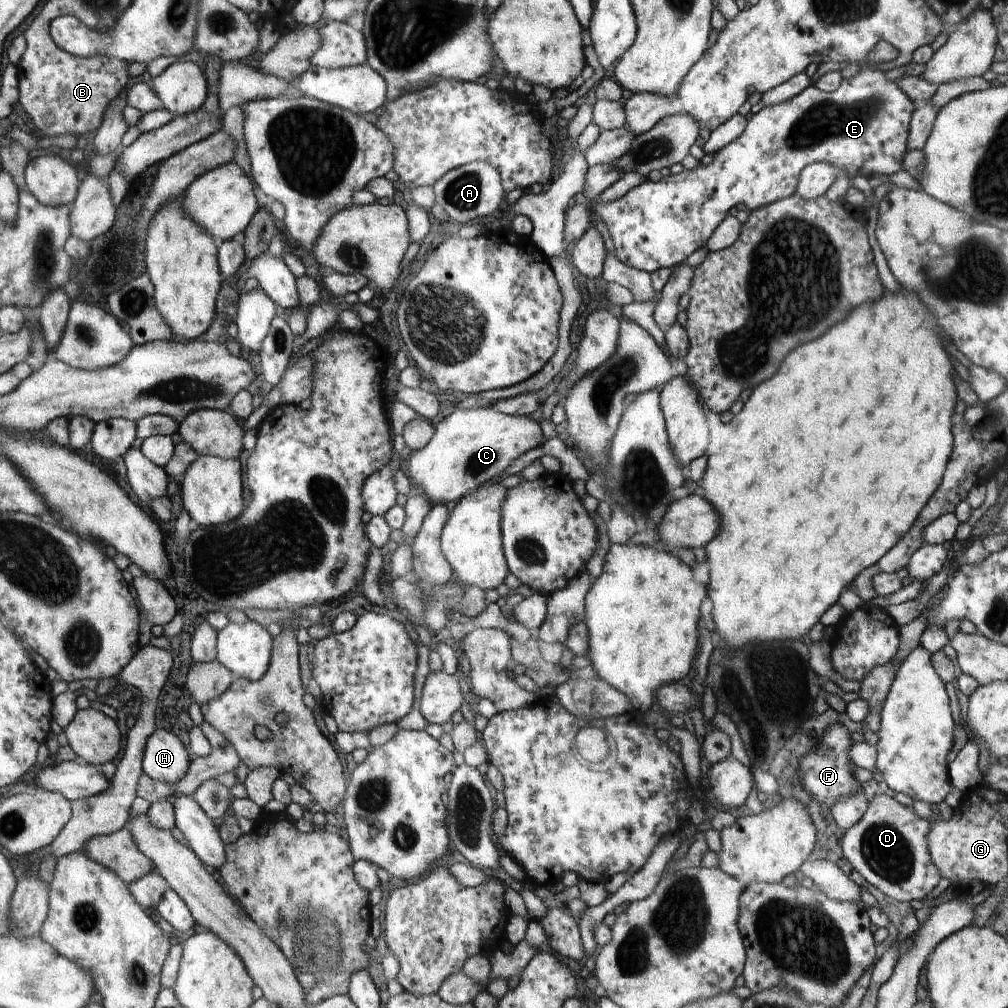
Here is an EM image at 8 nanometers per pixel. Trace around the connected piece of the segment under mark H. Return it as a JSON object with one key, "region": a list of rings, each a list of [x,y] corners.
{"region":[[[156,729],[147,736],[141,760],[143,773],[151,779],[172,784],[185,776],[193,763],[178,735],[172,731]]]}

